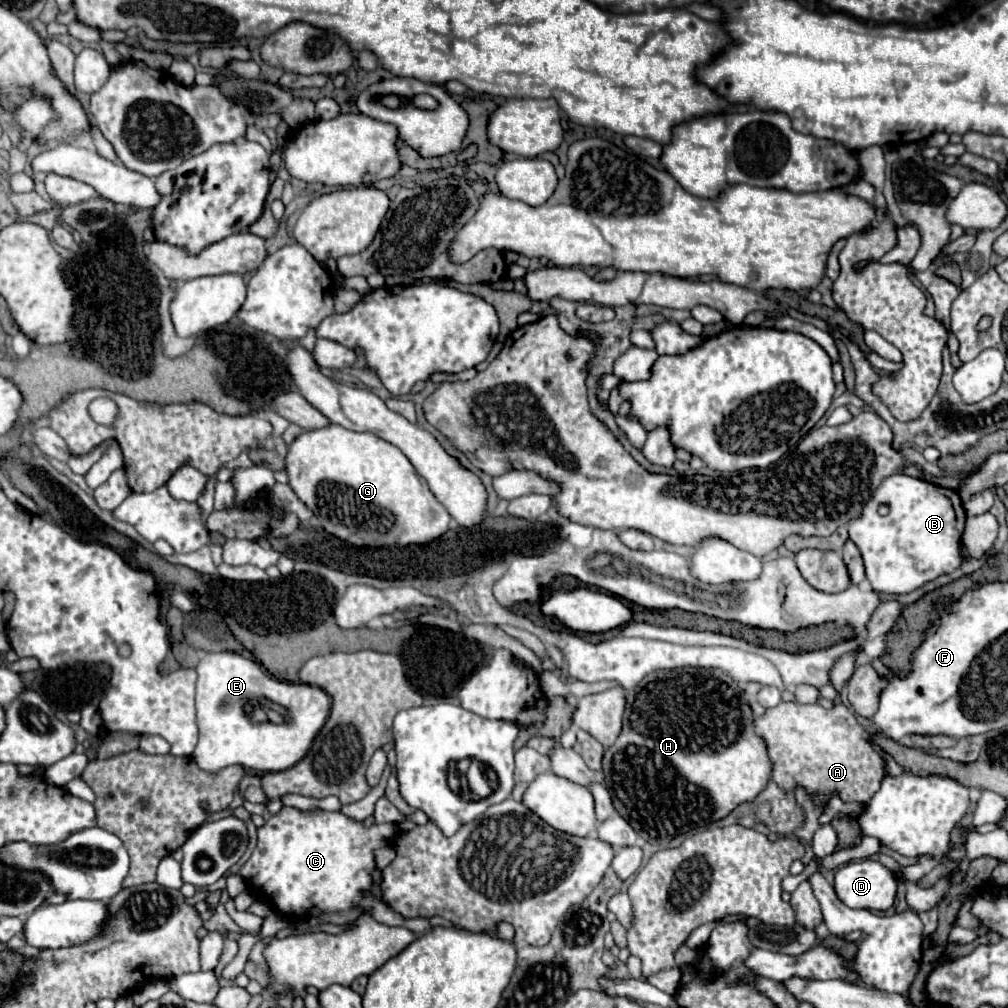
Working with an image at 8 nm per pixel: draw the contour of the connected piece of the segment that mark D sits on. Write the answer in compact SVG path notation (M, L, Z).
M859 860L859 862L849 862L841 868L835 870L835 892L841 898L843 904L847 904L849 908L865 908L865 910L875 910L875 912L885 912L895 904L897 898L897 886L899 886L899 878L885 868L883 864L879 864L877 860Z

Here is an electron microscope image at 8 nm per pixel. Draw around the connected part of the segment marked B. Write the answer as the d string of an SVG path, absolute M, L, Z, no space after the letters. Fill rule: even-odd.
M895 474L875 490L873 500L863 508L863 516L859 516L859 520L851 520L847 528L849 538L861 550L865 574L873 590L883 594L907 594L961 566L959 548L963 524L965 510L955 490ZM881 504L889 506L887 516L879 516L877 508Z

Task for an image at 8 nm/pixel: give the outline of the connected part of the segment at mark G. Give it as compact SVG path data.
M337 424L305 432L289 446L285 470L289 474L289 486L297 498L317 516L321 526L329 534L353 546L383 548L427 544L449 530L449 512L437 502L437 498L427 488L427 482L415 472L407 456L371 432L353 432Z

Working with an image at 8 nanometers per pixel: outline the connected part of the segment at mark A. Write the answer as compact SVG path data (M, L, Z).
M835 700L835 708L825 710L823 706L815 704L797 704L797 702L781 702L775 708L769 708L761 718L755 720L755 732L767 740L769 756L775 764L773 768L773 780L777 786L789 794L797 786L803 786L815 806L825 806L833 794L837 794L843 802L859 802L867 806L873 798L873 794L879 790L883 778L887 776L887 766L883 756L875 750L875 746L869 742L869 736L865 728L857 722L853 712L841 704L841 700Z

